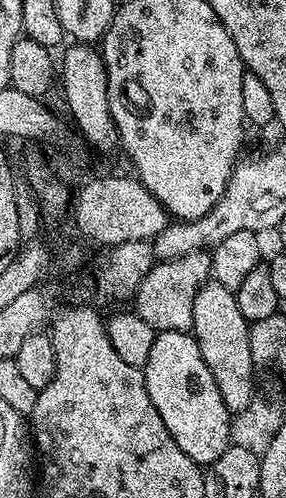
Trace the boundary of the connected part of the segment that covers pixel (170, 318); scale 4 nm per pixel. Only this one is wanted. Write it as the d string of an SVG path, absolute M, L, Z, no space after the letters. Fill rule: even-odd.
M207 251L182 254L180 258L161 260L142 278L134 297L134 310L142 322L158 332L191 332L194 322L194 298L212 274L212 257Z

